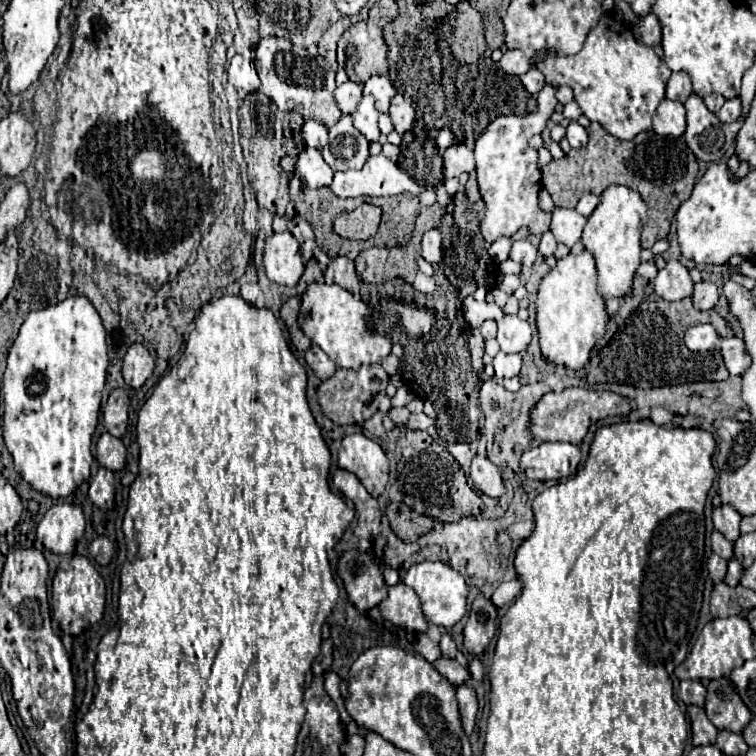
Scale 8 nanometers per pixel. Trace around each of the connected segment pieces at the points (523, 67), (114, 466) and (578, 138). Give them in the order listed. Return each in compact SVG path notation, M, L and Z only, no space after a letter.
M508 50L504 52L504 56L500 58L500 68L506 72L506 74L512 74L512 76L522 76L530 70L530 64L526 60L526 56L522 56L522 52L518 50Z
M104 432L96 444L96 458L100 466L116 472L126 466L126 448L118 438Z
M570 122L568 124L566 138L568 138L568 142L570 142L572 148L582 148L588 142L588 134L586 134L586 130L578 122Z

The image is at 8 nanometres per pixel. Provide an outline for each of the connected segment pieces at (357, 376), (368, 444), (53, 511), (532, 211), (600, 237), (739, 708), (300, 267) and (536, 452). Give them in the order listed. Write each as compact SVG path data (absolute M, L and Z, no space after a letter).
M368 364L360 370L336 370L336 374L318 386L318 400L324 416L336 424L364 424L376 410L380 400L386 396L390 376L382 364Z
M364 434L344 436L338 466L354 472L374 498L378 498L388 484L388 458L380 444Z
M56 504L38 522L36 536L52 554L68 554L84 534L84 514L76 504Z
M546 84L536 100L538 100L538 110L532 114L494 118L474 146L478 186L482 200L486 202L486 214L480 226L482 226L482 236L489 244L502 236L516 234L520 228L526 228L528 234L544 234L550 230L552 216L544 212L538 204L538 194L542 190L538 152L530 148L528 140L530 136L540 134L546 128L546 122L550 120L558 104L556 86Z
M610 186L600 198L598 208L588 218L582 244L594 256L598 268L598 294L606 298L626 298L632 294L632 278L640 266L640 232L646 224L646 202L626 186Z
M730 678L712 680L708 684L706 714L718 730L730 730L740 734L752 720L752 712L744 706Z
M280 232L266 238L264 268L266 276L276 284L298 284L304 272L304 260L300 254L300 244L290 232Z
M542 442L520 458L520 470L532 480L560 480L580 468L580 448L568 442Z

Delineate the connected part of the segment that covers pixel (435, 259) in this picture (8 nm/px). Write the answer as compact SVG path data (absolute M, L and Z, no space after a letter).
M436 228L422 236L422 256L430 264L438 264L442 260L442 238Z

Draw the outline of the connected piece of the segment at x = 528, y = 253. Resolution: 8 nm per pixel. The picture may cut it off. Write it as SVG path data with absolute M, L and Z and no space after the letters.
M516 240L514 244L512 244L512 248L510 248L510 258L514 260L514 262L520 262L520 264L524 264L524 266L532 266L534 264L534 260L536 260L536 248L534 248L534 244L530 242L530 240Z

